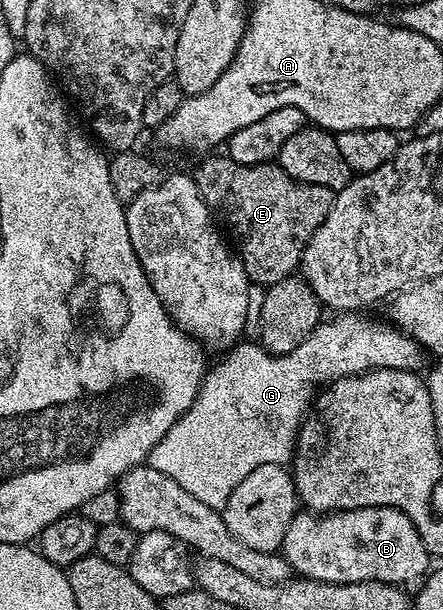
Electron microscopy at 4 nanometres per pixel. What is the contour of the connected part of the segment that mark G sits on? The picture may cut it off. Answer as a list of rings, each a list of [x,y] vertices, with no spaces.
[[[341,312],[334,322],[322,320],[295,352],[270,354],[256,341],[238,341],[220,355],[217,363],[208,367],[207,373],[191,408],[175,423],[155,444],[149,453],[148,465],[159,472],[171,476],[180,487],[195,496],[196,499],[211,508],[224,511],[231,492],[243,479],[255,472],[263,464],[285,466],[293,457],[293,448],[297,444],[297,430],[314,401],[322,384],[328,384],[337,378],[346,378],[352,374],[363,374],[366,370],[411,370],[424,371],[427,351],[411,336],[407,336],[388,321],[376,322],[373,318],[364,318],[361,312]]]

